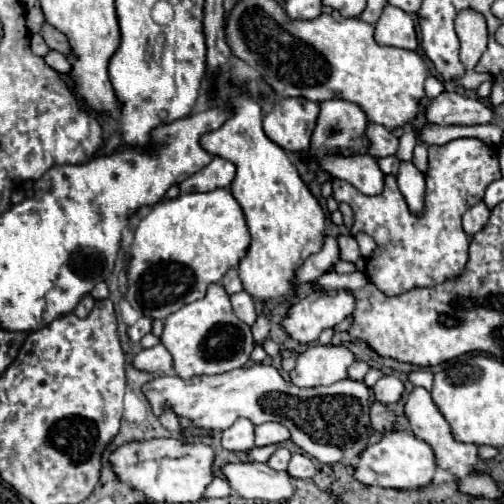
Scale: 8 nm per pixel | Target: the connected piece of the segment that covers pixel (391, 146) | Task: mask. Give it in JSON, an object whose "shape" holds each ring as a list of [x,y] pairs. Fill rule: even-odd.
{"shape":[[[368,124],[366,136],[370,140],[370,156],[382,158],[396,154],[398,150],[398,136],[392,134],[392,130],[386,130],[380,124]]]}

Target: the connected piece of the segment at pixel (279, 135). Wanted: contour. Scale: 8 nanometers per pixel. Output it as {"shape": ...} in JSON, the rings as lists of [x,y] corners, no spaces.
{"shape":[[[306,98],[278,100],[264,116],[266,136],[290,154],[306,152],[318,118],[318,104]]]}

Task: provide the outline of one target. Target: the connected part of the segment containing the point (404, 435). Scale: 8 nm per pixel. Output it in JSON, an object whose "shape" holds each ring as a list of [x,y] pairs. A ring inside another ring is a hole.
{"shape":[[[394,430],[394,432],[386,434],[382,440],[378,440],[374,446],[368,446],[362,452],[360,464],[354,470],[354,476],[356,476],[356,480],[360,480],[366,486],[416,490],[416,488],[428,486],[432,482],[434,470],[436,470],[436,462],[434,462],[432,448],[408,430]]]}

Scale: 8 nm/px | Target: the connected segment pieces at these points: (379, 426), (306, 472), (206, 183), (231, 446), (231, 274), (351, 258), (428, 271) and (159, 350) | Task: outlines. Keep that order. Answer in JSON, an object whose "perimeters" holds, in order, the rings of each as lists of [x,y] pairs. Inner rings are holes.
{"perimeters":[[[[376,402],[376,404],[372,406],[372,410],[370,410],[370,422],[372,422],[372,426],[374,426],[378,432],[382,432],[382,430],[388,430],[388,432],[390,432],[390,430],[396,428],[398,416],[396,416],[388,406]]],[[[292,454],[292,460],[288,464],[288,474],[294,478],[312,478],[316,474],[316,466],[308,456]]],[[[214,156],[214,160],[206,168],[180,182],[180,192],[192,194],[192,192],[210,192],[216,188],[226,188],[232,184],[234,176],[236,176],[234,164],[230,160]]],[[[240,418],[222,432],[222,446],[232,452],[248,452],[254,448],[254,426],[250,420]]],[[[236,268],[228,270],[228,272],[226,272],[226,276],[222,278],[222,282],[220,282],[220,284],[226,288],[226,292],[228,292],[228,294],[242,292],[242,282],[240,282],[240,278],[238,278],[238,270],[236,270]]],[[[338,236],[338,242],[340,242],[340,258],[346,260],[346,262],[356,262],[360,260],[360,250],[358,250],[358,244],[354,240],[354,236]]],[[[476,138],[428,146],[428,162],[428,206],[422,216],[410,214],[394,176],[386,176],[386,188],[378,196],[364,196],[346,180],[332,180],[334,200],[346,202],[354,210],[350,234],[366,232],[376,240],[376,250],[366,260],[366,276],[386,296],[398,296],[416,286],[436,286],[462,274],[468,262],[468,236],[462,230],[462,214],[484,198],[490,182],[498,180],[498,152]]],[[[158,344],[154,348],[142,350],[134,356],[134,366],[138,370],[146,370],[152,372],[156,376],[166,376],[166,374],[174,374],[174,366],[172,366],[172,356],[170,352],[164,348],[164,344]]]]}

